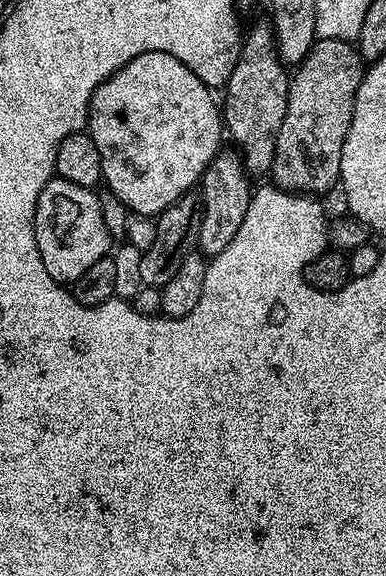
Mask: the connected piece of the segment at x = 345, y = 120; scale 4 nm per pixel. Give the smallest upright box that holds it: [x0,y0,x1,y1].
[271,38,366,195]

